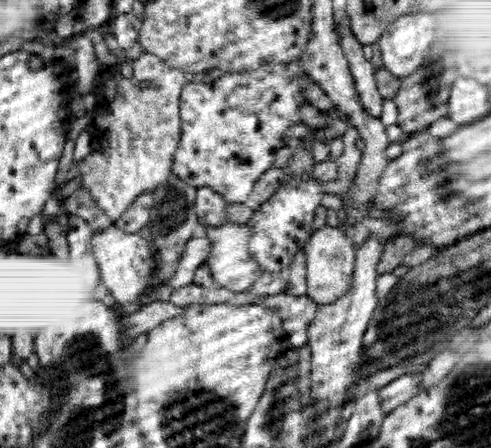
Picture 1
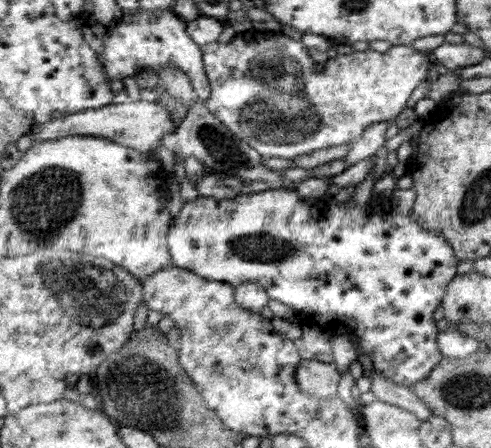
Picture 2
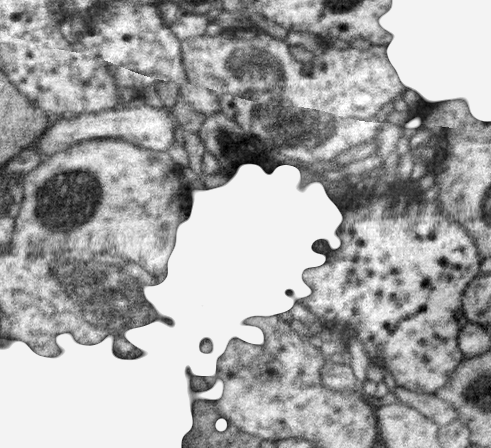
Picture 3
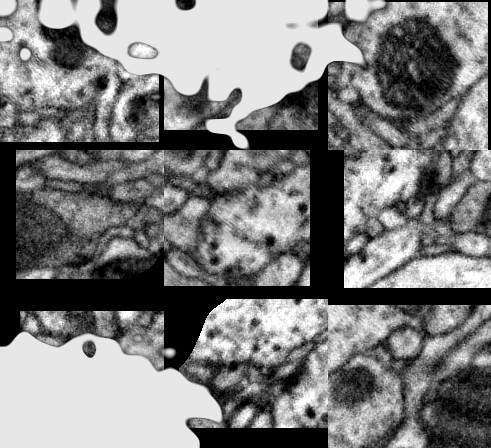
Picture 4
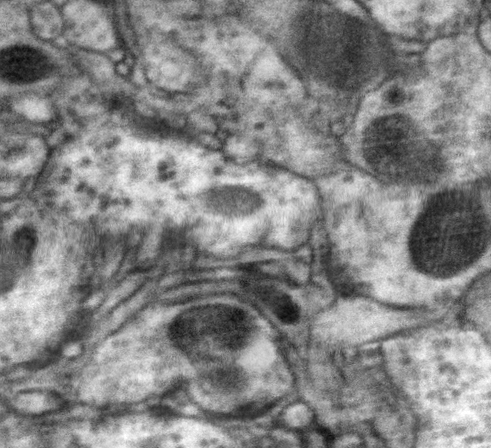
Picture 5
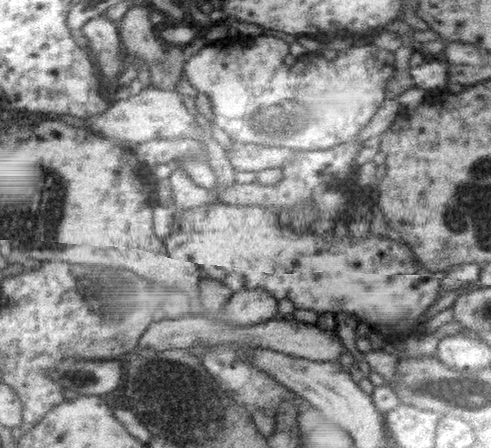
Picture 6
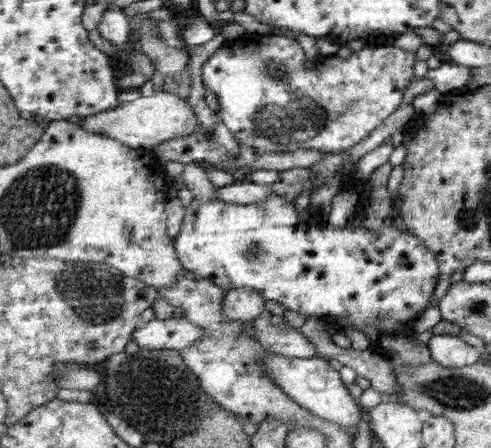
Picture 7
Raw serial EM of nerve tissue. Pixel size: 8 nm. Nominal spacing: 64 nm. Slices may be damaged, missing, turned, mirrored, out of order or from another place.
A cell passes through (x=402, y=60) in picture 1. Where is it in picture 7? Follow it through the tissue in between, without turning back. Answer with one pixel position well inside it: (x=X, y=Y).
(x=447, y=351)

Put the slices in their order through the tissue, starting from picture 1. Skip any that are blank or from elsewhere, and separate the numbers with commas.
1, 4, 6, 7, 5, 2, 3

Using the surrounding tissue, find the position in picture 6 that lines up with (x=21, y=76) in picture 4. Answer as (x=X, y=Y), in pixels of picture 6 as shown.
(x=409, y=203)

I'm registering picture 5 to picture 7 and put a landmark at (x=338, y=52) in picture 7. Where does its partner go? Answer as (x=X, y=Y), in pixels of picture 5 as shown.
(x=160, y=399)

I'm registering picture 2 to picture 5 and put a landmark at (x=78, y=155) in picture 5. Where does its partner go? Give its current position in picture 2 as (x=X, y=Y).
(x=410, y=299)

